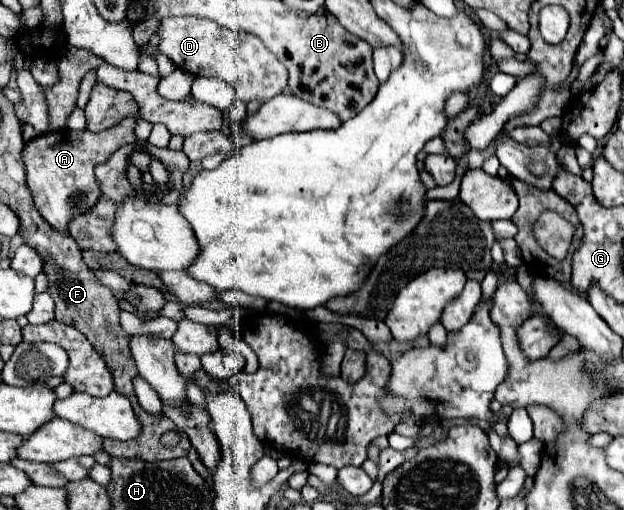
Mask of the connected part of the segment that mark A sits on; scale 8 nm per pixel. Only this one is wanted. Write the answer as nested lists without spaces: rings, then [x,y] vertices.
[[[125,118],[125,122],[119,122],[117,126],[103,130],[103,132],[49,132],[43,136],[37,136],[29,144],[25,144],[21,156],[27,172],[27,186],[33,194],[33,202],[39,210],[39,214],[45,218],[47,224],[51,224],[59,232],[69,232],[69,222],[77,214],[89,212],[97,200],[101,198],[101,190],[95,178],[95,166],[103,164],[111,158],[113,152],[117,152],[125,144],[137,144],[137,136],[133,132],[135,122],[133,118]]]

